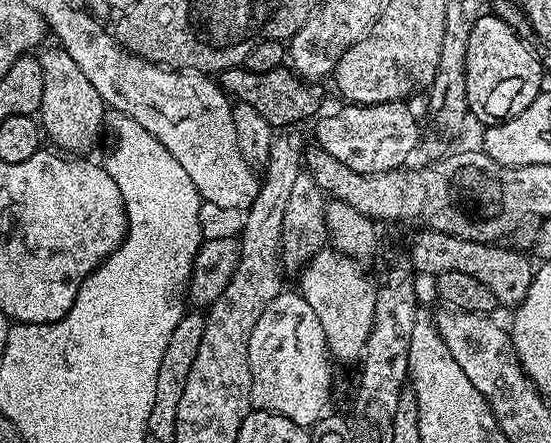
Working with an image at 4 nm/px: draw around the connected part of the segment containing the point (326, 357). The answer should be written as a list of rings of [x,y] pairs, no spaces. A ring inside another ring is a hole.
[[[279,292],[273,303],[261,311],[261,319],[257,319],[253,335],[249,335],[251,404],[255,409],[285,415],[285,419],[298,425],[313,427],[328,412],[333,358],[313,307],[305,303],[302,293],[287,292]]]

